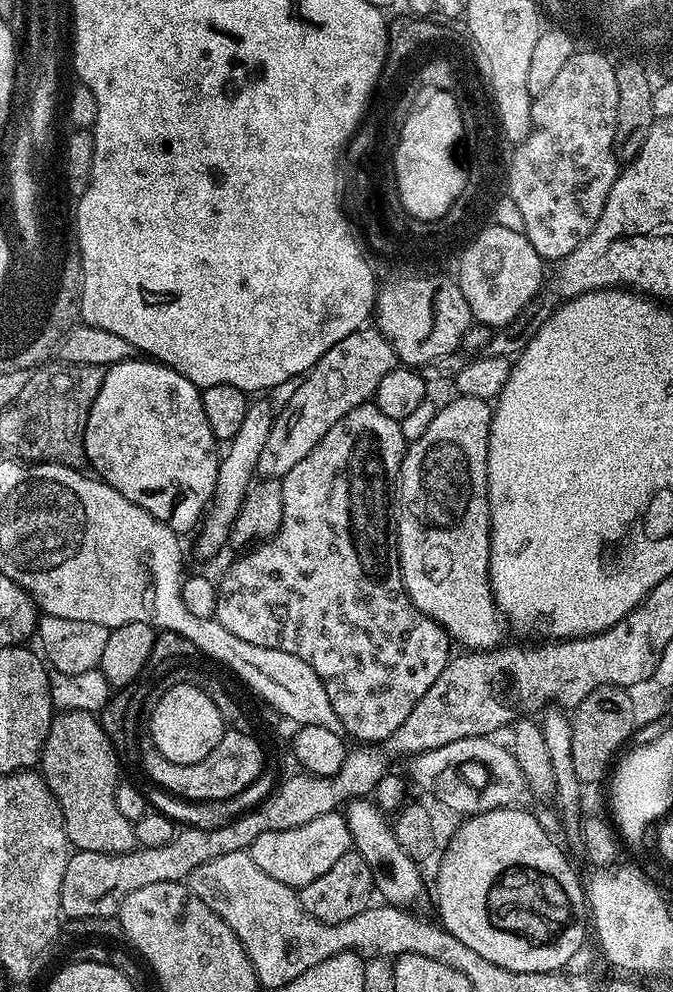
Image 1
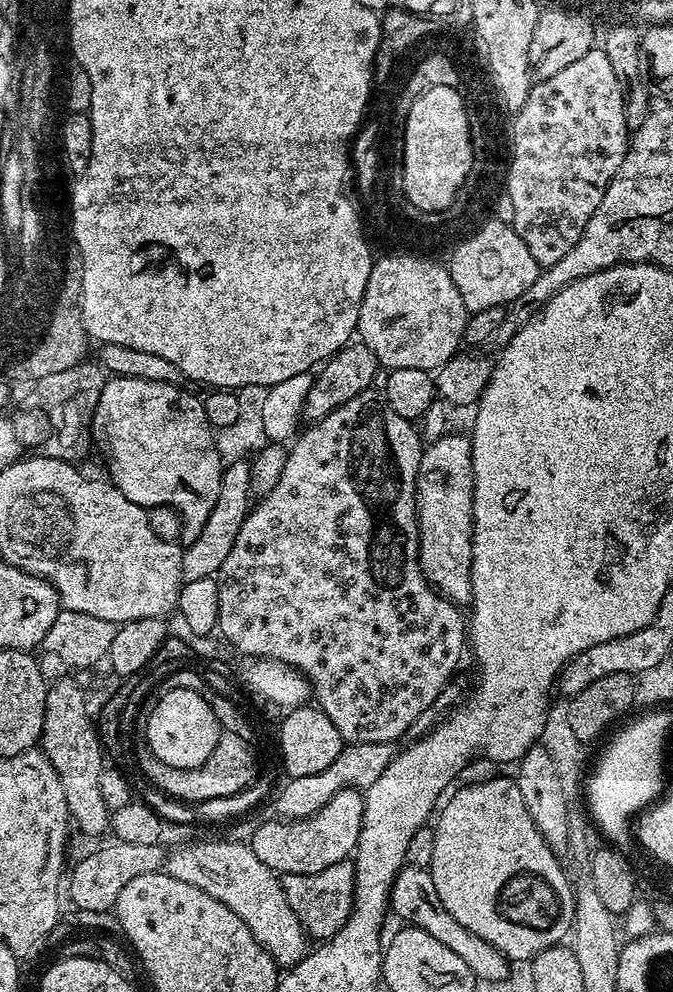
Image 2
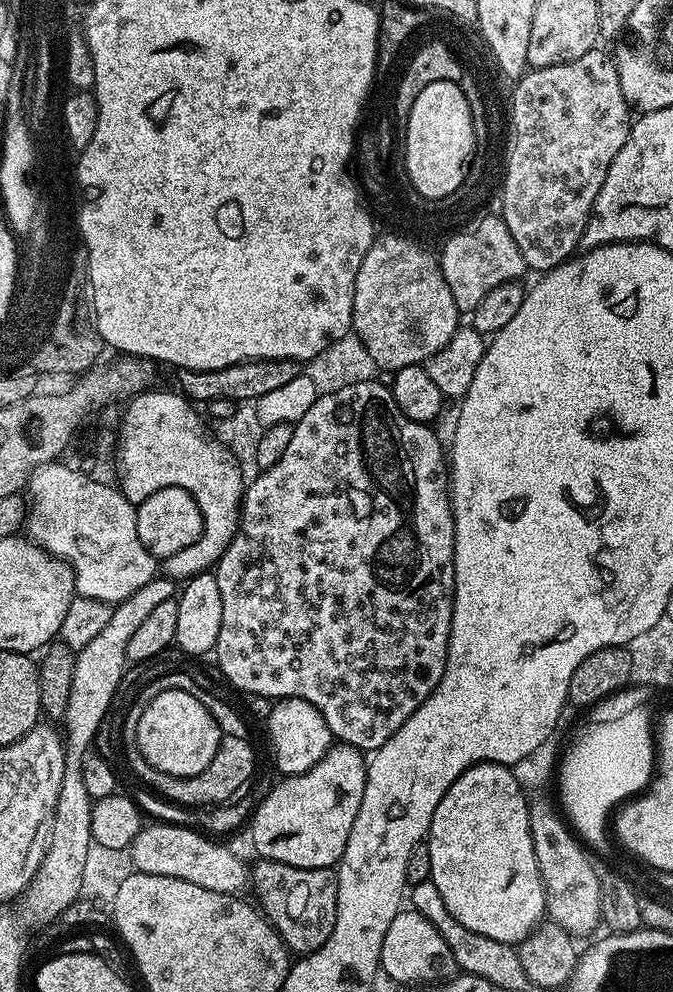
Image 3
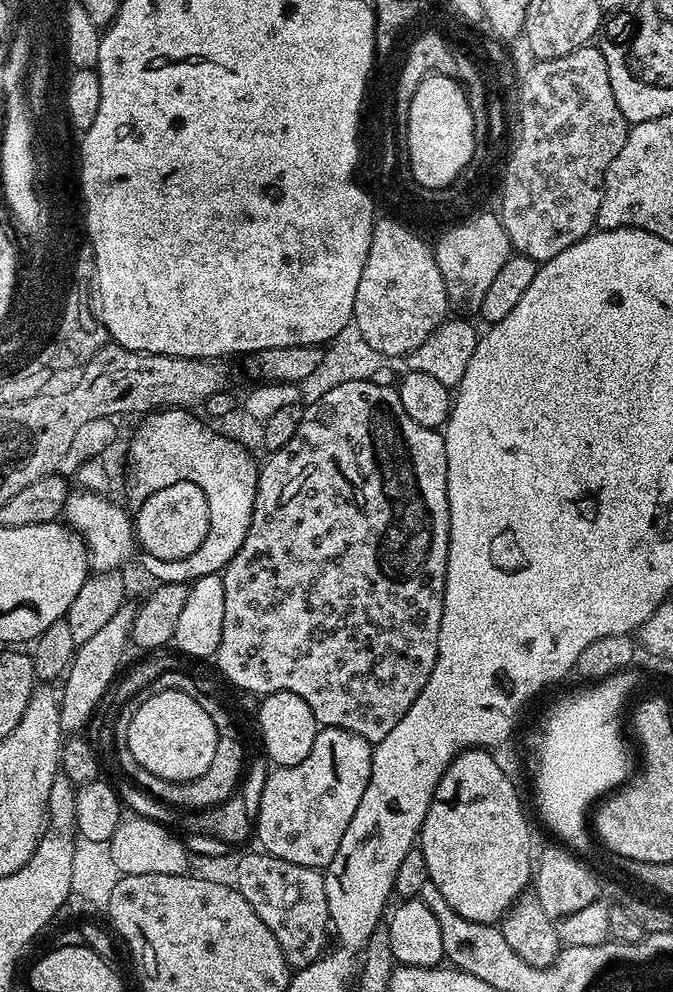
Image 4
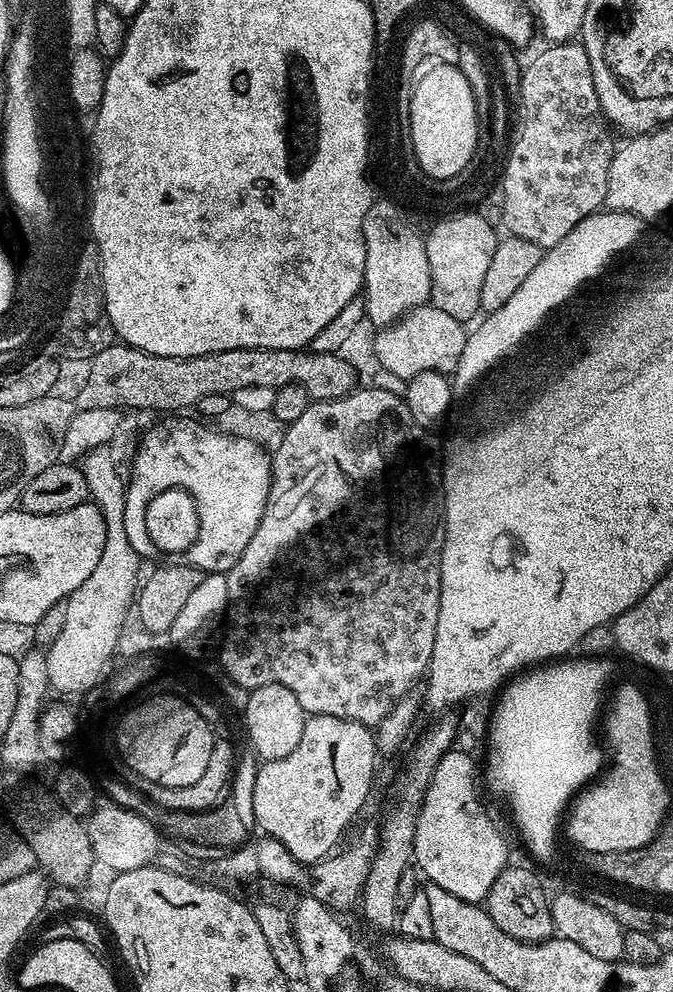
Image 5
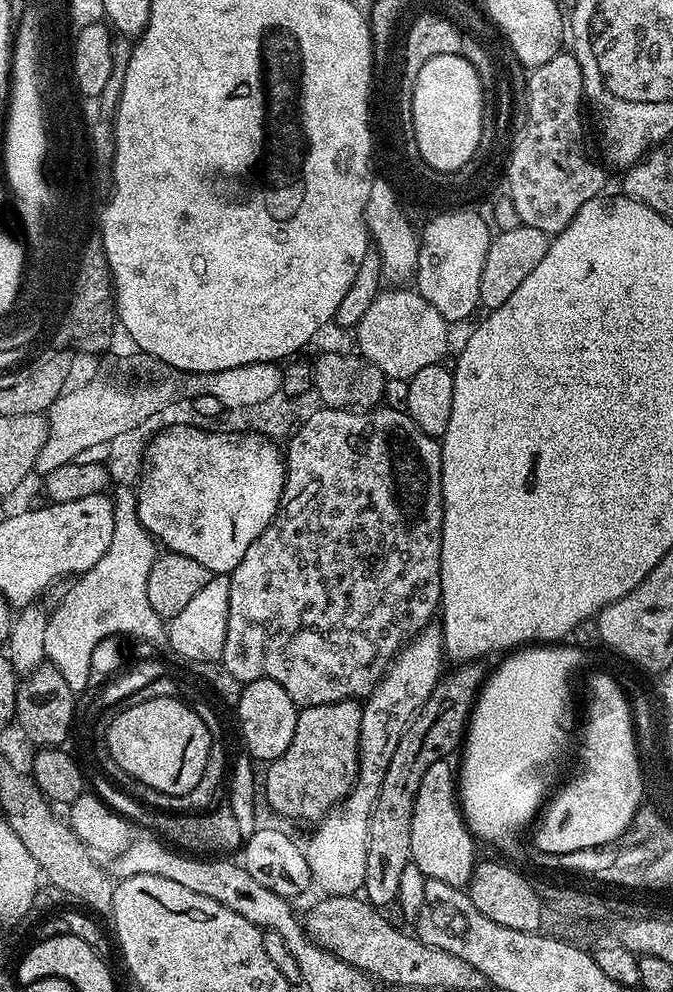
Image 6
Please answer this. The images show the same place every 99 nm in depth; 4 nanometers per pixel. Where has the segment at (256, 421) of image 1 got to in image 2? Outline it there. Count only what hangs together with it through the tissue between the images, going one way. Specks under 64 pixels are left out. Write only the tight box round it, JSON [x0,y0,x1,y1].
[180,460,252,582]

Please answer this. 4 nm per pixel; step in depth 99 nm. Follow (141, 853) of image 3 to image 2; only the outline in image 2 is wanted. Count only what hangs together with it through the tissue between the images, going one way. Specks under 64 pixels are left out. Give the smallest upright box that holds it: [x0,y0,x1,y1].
[166,840,310,966]

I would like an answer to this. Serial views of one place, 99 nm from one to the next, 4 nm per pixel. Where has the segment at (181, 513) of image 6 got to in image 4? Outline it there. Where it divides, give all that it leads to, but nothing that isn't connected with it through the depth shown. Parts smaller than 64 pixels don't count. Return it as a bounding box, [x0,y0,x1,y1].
[126,408,260,584]

